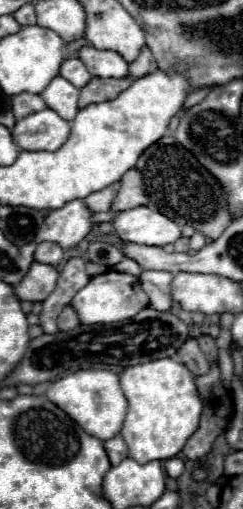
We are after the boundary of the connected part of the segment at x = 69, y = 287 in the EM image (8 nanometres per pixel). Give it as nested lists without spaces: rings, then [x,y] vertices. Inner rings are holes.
[[[75,257],[67,261],[65,269],[59,275],[55,291],[43,301],[43,311],[39,315],[39,325],[45,333],[57,333],[57,317],[71,303],[75,293],[83,289],[89,283],[89,275],[85,273],[85,261],[81,257]]]

